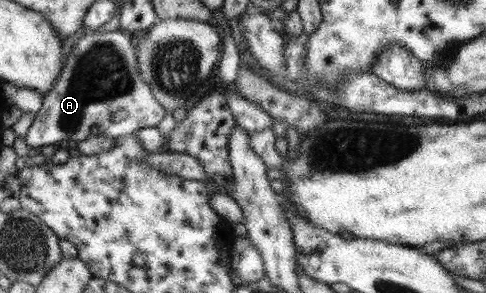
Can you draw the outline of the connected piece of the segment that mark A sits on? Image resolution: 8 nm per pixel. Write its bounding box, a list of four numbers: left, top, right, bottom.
[24,29,166,151]

